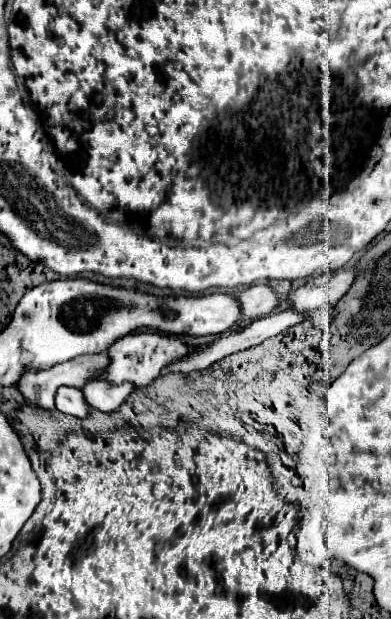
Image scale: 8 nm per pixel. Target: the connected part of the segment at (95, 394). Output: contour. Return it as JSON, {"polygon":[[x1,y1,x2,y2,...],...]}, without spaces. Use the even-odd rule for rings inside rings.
{"polygon":[[90,381,90,383,86,383,86,387,82,387,86,403,92,409,98,409,102,413,116,411,132,391,134,391,132,383,110,385,104,381]]}

